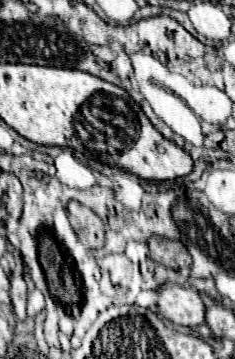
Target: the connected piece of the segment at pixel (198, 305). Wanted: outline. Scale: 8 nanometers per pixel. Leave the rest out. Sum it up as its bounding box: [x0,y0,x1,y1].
[158,284,204,328]

